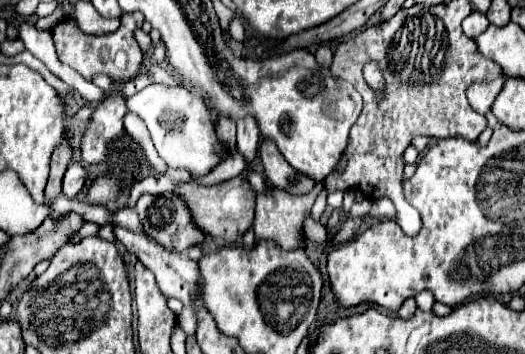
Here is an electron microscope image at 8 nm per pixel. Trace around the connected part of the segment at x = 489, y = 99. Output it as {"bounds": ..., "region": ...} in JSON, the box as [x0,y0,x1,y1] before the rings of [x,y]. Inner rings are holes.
{"bounds":[466,78,504,114],"region":[[[496,78],[494,82],[486,82],[486,84],[472,84],[466,90],[470,106],[474,110],[482,110],[482,114],[488,114],[492,110],[492,104],[503,85],[504,78]]]}

